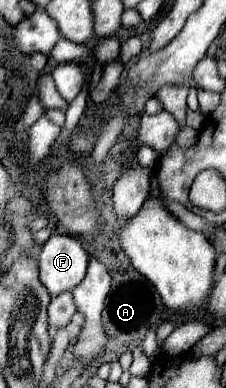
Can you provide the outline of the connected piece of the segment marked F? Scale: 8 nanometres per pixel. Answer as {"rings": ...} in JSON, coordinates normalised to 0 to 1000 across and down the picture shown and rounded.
{"rings":[[[226,606],[173,657],[173,719],[243,765],[341,740],[385,704],[394,657],[314,606]]]}

